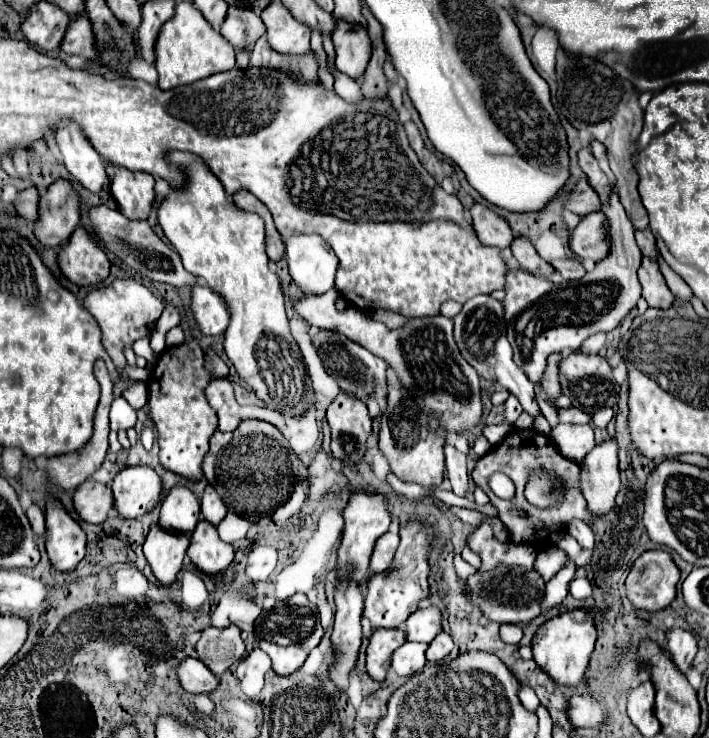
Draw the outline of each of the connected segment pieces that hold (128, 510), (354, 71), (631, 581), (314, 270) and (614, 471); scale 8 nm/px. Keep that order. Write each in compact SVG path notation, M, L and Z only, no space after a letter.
M129 466L111 482L115 508L123 518L141 518L151 512L163 496L161 478L149 466Z
M335 16L333 44L337 54L337 68L355 80L361 78L371 58L371 40L367 28Z
M647 550L635 560L627 576L627 596L635 608L657 612L667 608L675 598L677 580L679 568L671 554L663 550Z
M293 234L285 240L289 274L303 292L323 294L333 286L337 256L319 234Z
M607 438L597 444L579 464L579 488L593 516L601 516L615 506L619 492L619 444Z

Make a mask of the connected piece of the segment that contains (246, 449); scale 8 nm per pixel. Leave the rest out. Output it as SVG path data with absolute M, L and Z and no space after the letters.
M245 420L235 432L215 432L211 436L203 474L231 512L257 522L257 518L267 516L287 502L299 480L299 464L291 456L291 450L287 450L287 440L273 424Z

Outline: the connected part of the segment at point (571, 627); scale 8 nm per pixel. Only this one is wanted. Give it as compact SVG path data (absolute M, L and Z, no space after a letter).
M577 608L577 610L569 610L563 612L551 620L547 620L545 624L539 626L537 634L533 636L533 660L557 682L557 684L567 684L567 686L575 686L581 682L587 664L589 664L589 656L593 652L597 640L597 628L595 628L595 616L591 610L585 608Z

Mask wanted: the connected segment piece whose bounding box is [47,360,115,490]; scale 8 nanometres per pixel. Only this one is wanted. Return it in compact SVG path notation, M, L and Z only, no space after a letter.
M97 360L95 362L95 378L99 380L101 384L101 400L99 400L99 406L97 406L97 412L95 412L95 424L93 424L93 436L89 438L89 442L75 450L75 452L69 452L69 454L61 454L61 456L53 456L49 462L47 462L47 470L49 470L49 476L63 488L63 490L71 490L71 488L77 488L79 484L83 484L95 470L99 470L99 466L103 464L103 458L105 458L105 452L109 448L109 442L107 442L107 436L109 436L109 408L111 408L111 402L113 402L113 380L109 376L109 370L105 366L103 360Z

